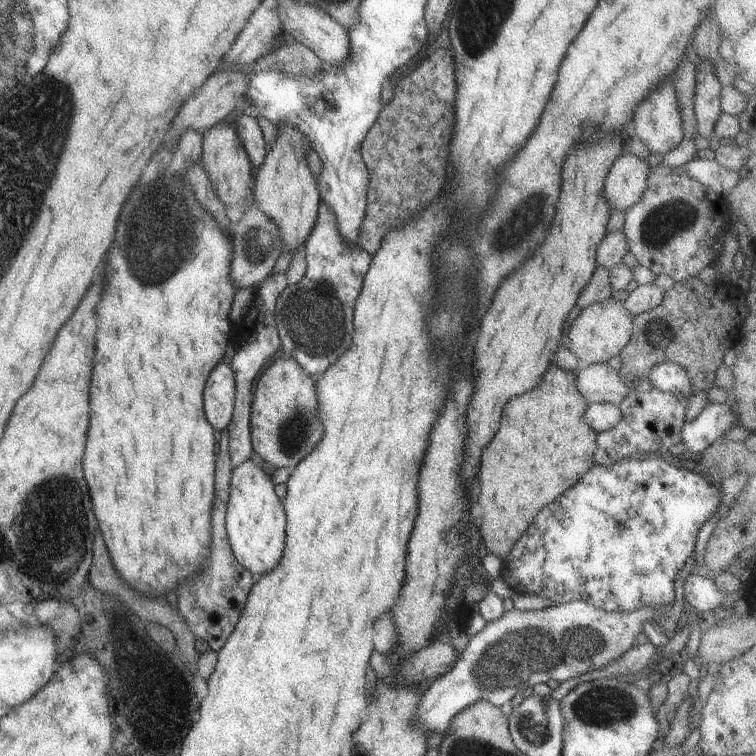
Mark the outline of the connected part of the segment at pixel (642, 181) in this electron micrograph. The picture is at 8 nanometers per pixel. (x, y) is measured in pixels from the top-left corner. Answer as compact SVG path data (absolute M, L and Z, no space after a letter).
M633 154L619 156L605 176L605 198L611 210L625 212L636 203L646 187L649 167L646 159Z

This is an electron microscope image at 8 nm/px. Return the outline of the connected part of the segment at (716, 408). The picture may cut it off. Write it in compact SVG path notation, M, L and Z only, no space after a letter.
M725 403L706 404L698 416L681 427L681 440L683 446L689 452L700 453L705 450L711 443L724 436L724 434L733 427L738 426L737 412L731 410L731 407Z

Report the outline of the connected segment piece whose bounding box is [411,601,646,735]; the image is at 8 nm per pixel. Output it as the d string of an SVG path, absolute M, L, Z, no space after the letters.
M567 601L566 603L561 603L559 605L553 604L548 607L534 610L534 611L520 611L515 608L505 611L499 618L496 618L494 621L489 621L486 625L479 630L475 635L468 638L468 644L465 646L465 649L460 653L460 658L458 658L453 666L441 676L435 677L430 683L429 687L423 694L420 696L420 701L417 707L417 710L413 713L411 718L414 727L419 727L425 734L430 732L445 732L447 725L449 724L450 718L456 713L459 712L462 708L465 708L467 705L474 703L478 700L486 700L488 703L494 704L495 706L500 707L504 702L509 703L512 707L518 706L524 699L526 693L530 690L530 687L533 684L538 682L546 682L549 678L553 678L558 683L561 681L582 675L585 671L590 671L591 669L598 669L608 665L611 661L615 661L616 658L623 654L627 649L631 648L633 645L633 639L636 637L636 634L641 631L641 624L645 621L645 612L640 609L635 611L604 611L600 608L592 607L590 604L587 604L585 601Z

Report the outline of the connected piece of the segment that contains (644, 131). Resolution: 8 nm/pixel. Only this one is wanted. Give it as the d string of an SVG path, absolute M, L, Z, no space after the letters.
M669 78L661 86L651 90L647 94L647 98L639 104L639 108L635 108L635 112L633 112L633 132L643 142L646 152L660 153L663 156L669 149L677 147L682 138L681 113L679 113L675 99L673 83Z

